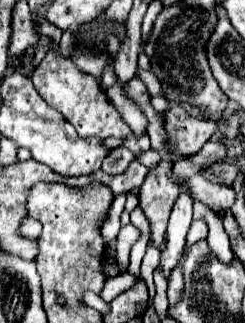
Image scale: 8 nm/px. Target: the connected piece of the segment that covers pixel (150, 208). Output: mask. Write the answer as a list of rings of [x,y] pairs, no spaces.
[[[162,161],[156,169],[150,171],[144,185],[140,187],[140,207],[150,223],[152,245],[156,249],[160,249],[164,243],[168,217],[172,213],[176,199],[180,197],[180,187],[173,186],[173,182],[169,182],[167,178],[167,173],[171,169],[170,161]]]

